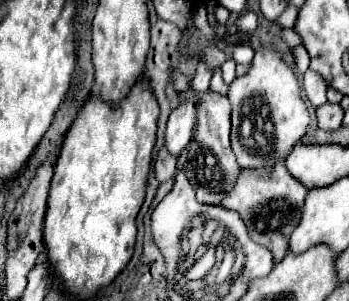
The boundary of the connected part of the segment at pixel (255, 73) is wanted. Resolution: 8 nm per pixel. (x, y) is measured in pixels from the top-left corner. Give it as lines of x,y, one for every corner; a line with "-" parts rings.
272,45
256,49
248,73
232,81
228,99
232,103
232,151
238,165
244,169
270,167
276,157
286,157
304,137
310,123
306,103
300,97
298,79
280,51

